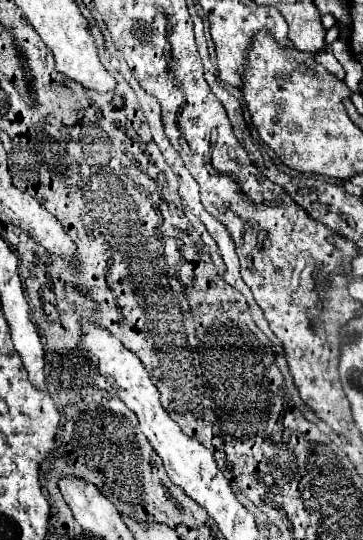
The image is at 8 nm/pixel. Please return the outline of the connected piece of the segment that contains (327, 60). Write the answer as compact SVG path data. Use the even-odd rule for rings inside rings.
M326 47L326 49L322 49L320 53L314 53L312 55L318 63L322 63L334 77L338 77L338 79L344 79L344 69L342 69L342 65L334 59L334 55L332 55L332 49L330 47Z

